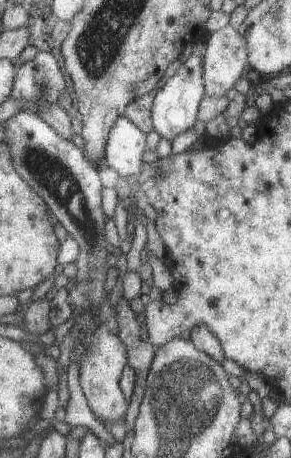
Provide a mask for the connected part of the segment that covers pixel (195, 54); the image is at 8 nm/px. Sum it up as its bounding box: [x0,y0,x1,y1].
[153,42,206,141]

